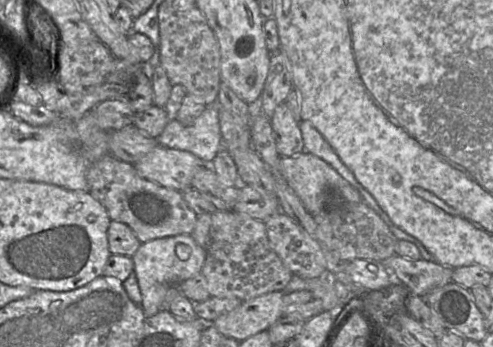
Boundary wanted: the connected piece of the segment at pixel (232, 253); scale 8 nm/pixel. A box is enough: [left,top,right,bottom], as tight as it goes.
[200,211,293,302]

